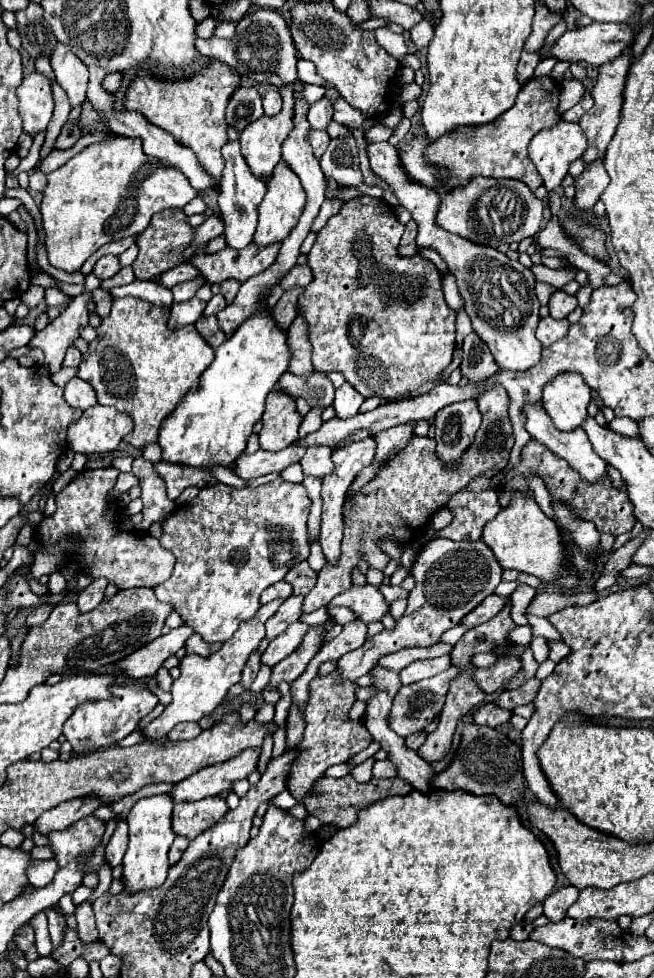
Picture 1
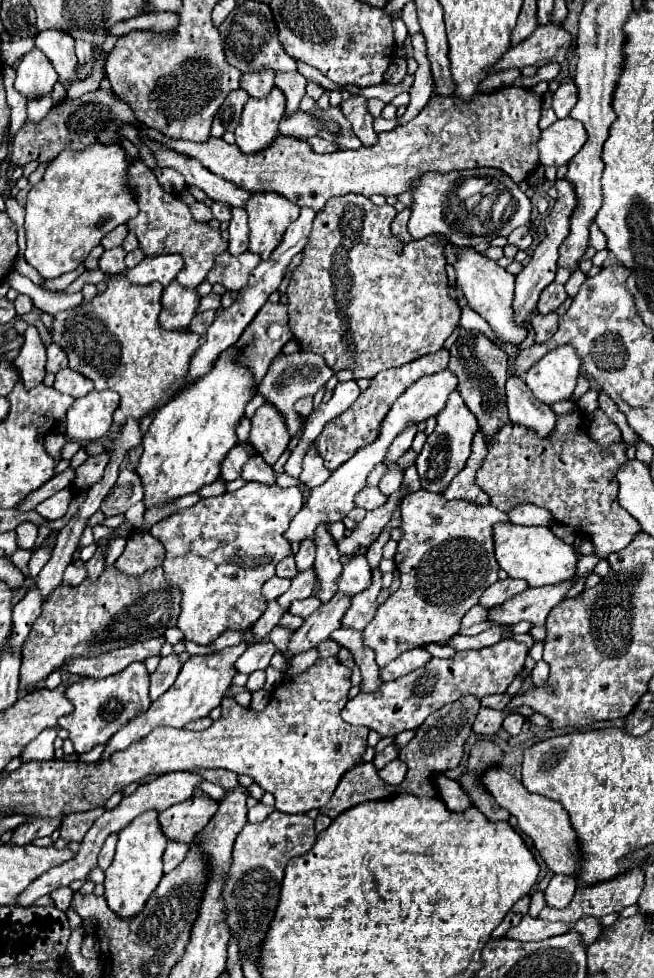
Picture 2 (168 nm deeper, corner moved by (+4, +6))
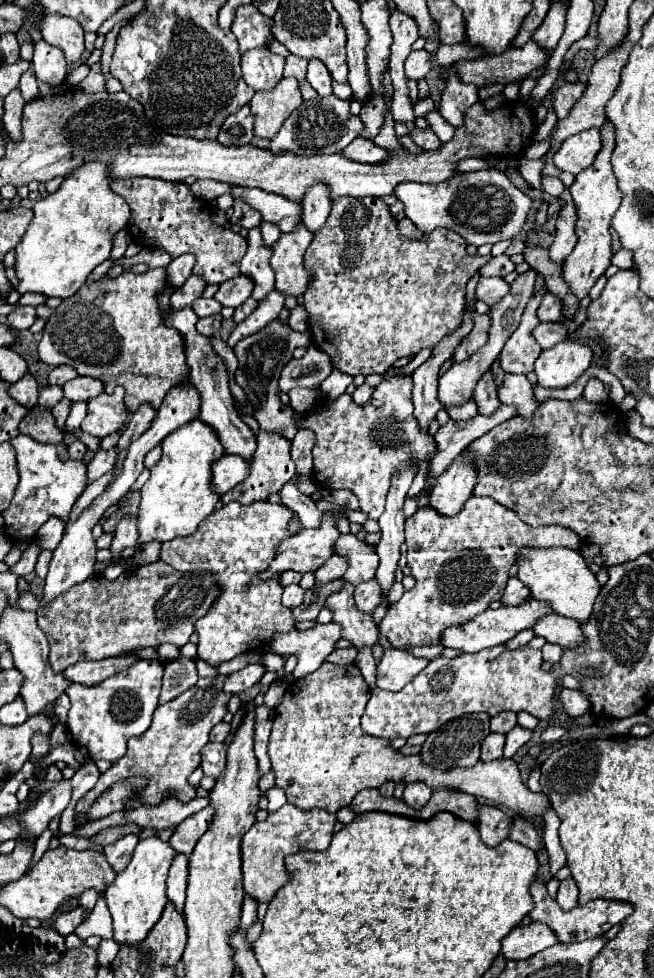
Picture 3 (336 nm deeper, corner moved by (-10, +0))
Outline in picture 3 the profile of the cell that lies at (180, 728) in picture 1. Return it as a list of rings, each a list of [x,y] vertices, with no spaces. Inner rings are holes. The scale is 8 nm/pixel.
[[[226,722],[216,724],[212,728],[212,732],[210,732],[210,742],[224,742],[224,738],[228,736],[228,732],[230,732],[230,724],[226,724]]]

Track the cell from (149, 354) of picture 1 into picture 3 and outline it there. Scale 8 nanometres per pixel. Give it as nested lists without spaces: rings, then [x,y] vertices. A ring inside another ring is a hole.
[[[154,268],[146,274],[132,274],[124,272],[118,278],[102,278],[90,286],[82,286],[78,294],[66,298],[58,308],[56,314],[46,322],[44,336],[38,344],[38,354],[46,364],[60,366],[68,364],[78,370],[80,376],[92,376],[104,382],[104,392],[112,394],[114,386],[124,386],[126,390],[126,408],[128,412],[138,412],[142,404],[150,404],[158,410],[162,398],[170,390],[188,376],[190,368],[186,366],[186,352],[184,352],[184,338],[176,328],[166,326],[164,312],[160,308],[158,296],[168,288],[166,284],[166,270]]]

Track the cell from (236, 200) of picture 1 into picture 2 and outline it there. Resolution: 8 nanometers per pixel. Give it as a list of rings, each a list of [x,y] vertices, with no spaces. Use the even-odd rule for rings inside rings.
[[[232,208],[232,220],[230,220],[230,226],[228,226],[228,242],[230,242],[230,248],[228,252],[232,256],[238,256],[242,252],[248,250],[248,214],[246,210],[242,208]]]

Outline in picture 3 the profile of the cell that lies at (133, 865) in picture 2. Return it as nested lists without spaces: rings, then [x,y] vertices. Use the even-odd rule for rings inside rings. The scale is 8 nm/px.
[[[158,834],[140,840],[130,864],[116,874],[116,880],[104,892],[114,920],[114,940],[118,944],[142,942],[146,934],[152,930],[152,926],[160,920],[160,914],[166,906],[166,878],[174,856],[174,848],[168,842],[160,840]]]

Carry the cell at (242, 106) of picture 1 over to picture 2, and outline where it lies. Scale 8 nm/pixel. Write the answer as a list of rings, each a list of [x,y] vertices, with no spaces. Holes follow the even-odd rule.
[[[234,90],[226,96],[224,104],[220,106],[220,110],[216,112],[214,116],[214,122],[212,122],[212,136],[214,138],[222,138],[224,132],[230,132],[238,126],[238,120],[240,120],[240,114],[242,114],[242,108],[248,100],[248,92],[244,90]]]

